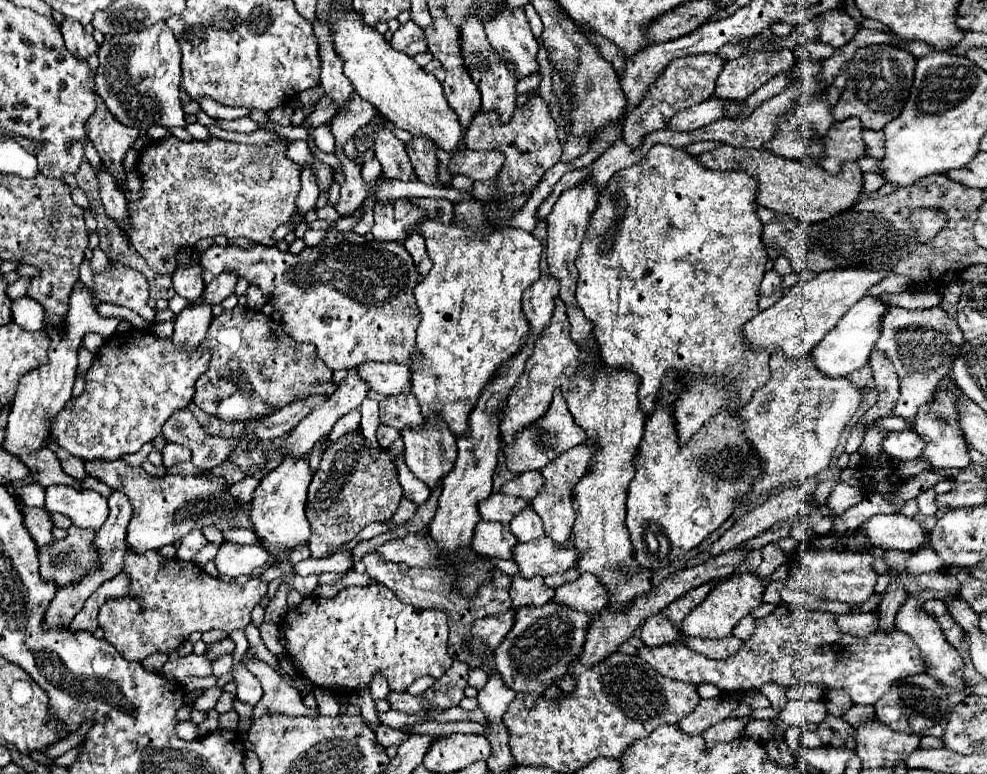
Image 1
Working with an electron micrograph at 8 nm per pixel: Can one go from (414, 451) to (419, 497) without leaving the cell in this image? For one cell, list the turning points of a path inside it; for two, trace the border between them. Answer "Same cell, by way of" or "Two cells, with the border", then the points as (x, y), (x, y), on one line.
Two cells, with the border (404, 458), (411, 473), (419, 481), (425, 483), (431, 492)

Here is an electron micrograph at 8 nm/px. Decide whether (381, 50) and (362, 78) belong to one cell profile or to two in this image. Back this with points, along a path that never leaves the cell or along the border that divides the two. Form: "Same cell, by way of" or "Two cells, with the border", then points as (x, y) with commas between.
Same cell, by way of (364, 70)

